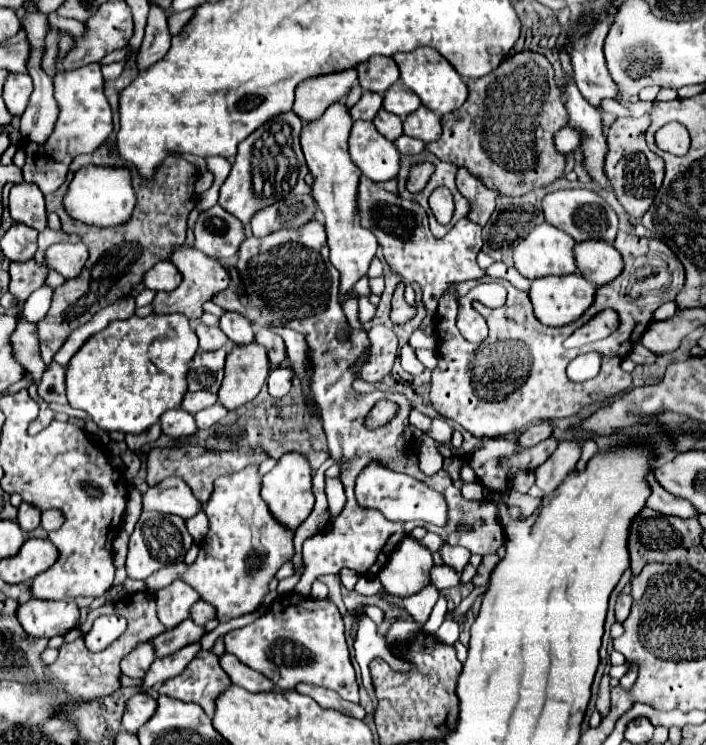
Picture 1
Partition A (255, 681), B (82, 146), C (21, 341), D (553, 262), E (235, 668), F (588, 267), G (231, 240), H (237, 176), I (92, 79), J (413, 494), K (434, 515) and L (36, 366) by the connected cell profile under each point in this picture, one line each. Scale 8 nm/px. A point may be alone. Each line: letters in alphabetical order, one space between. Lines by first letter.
A E
B I
C L
D
F
G
H
J K

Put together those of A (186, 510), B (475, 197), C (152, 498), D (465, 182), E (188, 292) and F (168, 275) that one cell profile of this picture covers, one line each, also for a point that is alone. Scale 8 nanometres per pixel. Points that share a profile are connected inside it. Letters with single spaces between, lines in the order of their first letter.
A C
B D
E
F

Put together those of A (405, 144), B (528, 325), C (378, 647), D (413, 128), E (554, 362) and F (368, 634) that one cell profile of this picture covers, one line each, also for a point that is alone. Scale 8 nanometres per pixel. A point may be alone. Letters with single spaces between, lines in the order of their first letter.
A
B E
C F
D

